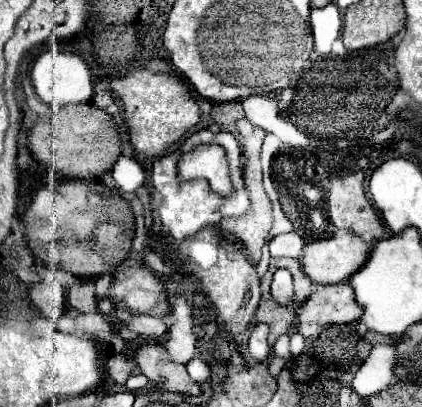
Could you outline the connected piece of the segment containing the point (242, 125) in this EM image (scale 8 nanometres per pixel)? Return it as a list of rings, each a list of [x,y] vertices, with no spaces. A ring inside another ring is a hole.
[[[238,120],[236,130],[238,130],[238,140],[240,140],[244,156],[258,156],[262,140],[264,140],[264,130],[256,128],[248,120]]]

